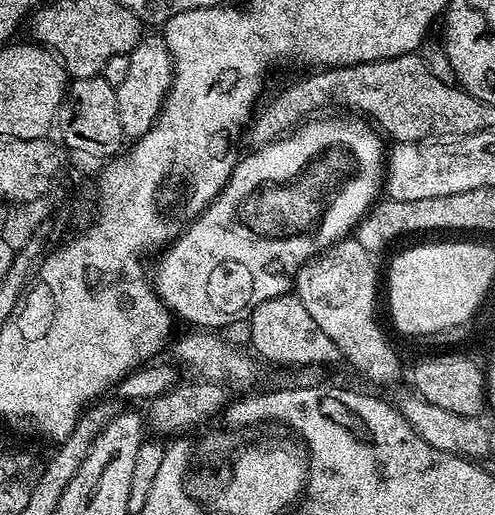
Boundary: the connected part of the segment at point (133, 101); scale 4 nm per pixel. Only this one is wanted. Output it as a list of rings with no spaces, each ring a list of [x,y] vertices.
[[[159,33],[141,37],[140,43],[128,55],[130,73],[120,86],[116,87],[118,118],[122,120],[125,139],[140,138],[156,123],[156,117],[164,106],[164,98],[172,89],[174,63],[168,44]]]

